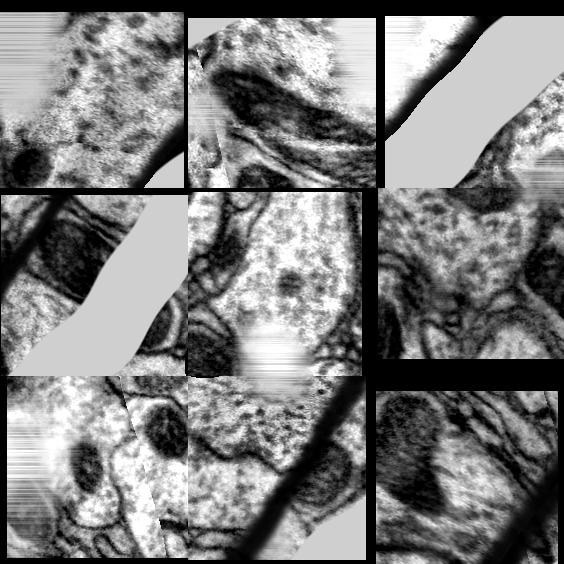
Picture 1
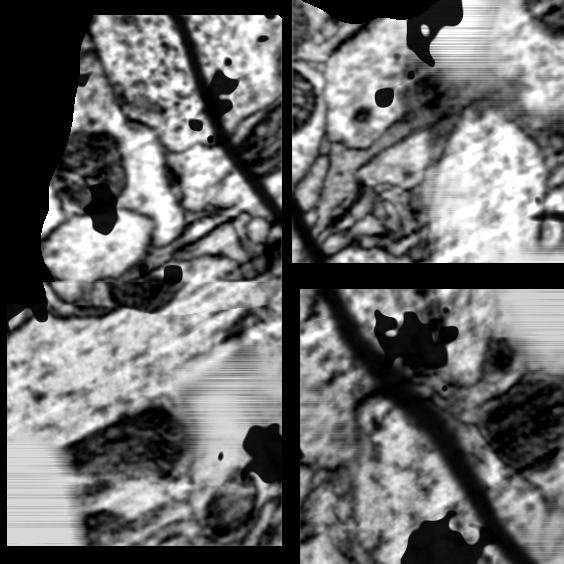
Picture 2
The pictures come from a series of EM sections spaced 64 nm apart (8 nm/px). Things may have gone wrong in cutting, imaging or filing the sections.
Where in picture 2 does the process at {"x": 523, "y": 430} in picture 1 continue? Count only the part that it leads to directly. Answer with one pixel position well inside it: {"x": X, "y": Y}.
{"x": 307, "y": 193}

